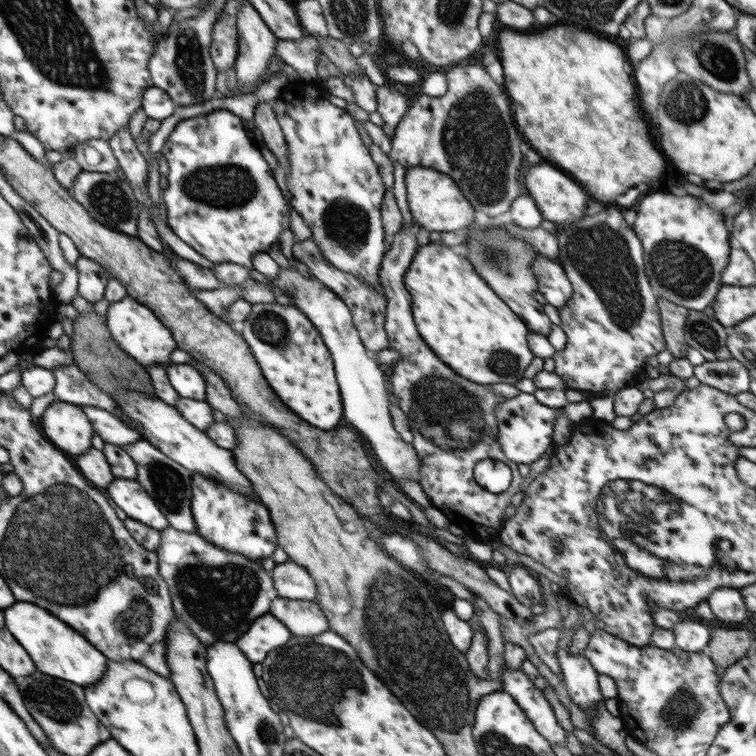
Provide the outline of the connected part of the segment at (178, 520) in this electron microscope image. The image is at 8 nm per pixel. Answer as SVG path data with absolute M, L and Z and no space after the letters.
M142 438L138 442L123 447L134 459L137 466L136 480L142 488L157 502L159 509L167 516L169 526L181 531L194 533L196 523L191 513L192 475L189 470L170 460L159 448Z

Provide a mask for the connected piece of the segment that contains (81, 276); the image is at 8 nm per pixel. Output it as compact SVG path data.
M81 256L75 266L78 272L78 294L90 303L104 299L106 286L111 279L110 273L85 256Z

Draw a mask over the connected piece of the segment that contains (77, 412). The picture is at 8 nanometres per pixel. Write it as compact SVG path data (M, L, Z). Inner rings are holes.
M54 401L45 409L38 424L54 446L71 456L80 456L93 447L95 431L81 406Z

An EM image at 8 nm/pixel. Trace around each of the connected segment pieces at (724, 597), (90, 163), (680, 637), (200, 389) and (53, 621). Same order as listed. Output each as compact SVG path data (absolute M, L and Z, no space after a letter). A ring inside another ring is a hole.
M718 587L708 596L714 617L724 623L741 623L748 616L748 608L739 589Z
M86 140L72 150L82 171L116 174L119 163L106 140Z
M686 616L682 622L674 626L672 633L674 633L676 649L682 649L687 653L705 652L711 638L704 624L690 620Z
M170 364L167 377L174 390L181 396L192 400L206 400L206 381L202 373L194 366L186 364Z
M22 601L16 602L12 608L6 608L3 612L6 616L6 628L26 648L26 652L32 656L32 660L40 672L78 684L80 687L92 687L102 681L108 666L104 654L100 654L96 648L92 648L92 644L84 636L74 632L68 624L64 624L62 620L52 616L48 610Z

